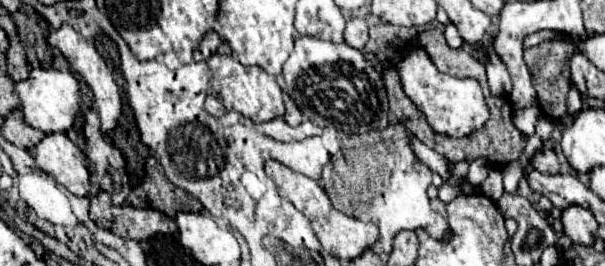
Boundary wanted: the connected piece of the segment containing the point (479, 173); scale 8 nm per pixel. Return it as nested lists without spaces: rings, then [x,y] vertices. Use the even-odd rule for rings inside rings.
[[[476,159],[470,163],[470,169],[468,169],[468,183],[470,185],[480,185],[486,177],[488,177],[488,163],[484,159]]]

